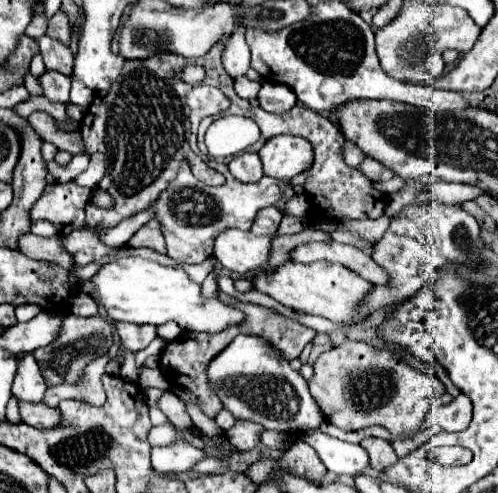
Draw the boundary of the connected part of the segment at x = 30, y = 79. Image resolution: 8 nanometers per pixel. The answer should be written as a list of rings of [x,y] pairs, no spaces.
[[[30,70],[26,71],[26,75],[24,76],[24,86],[27,88],[31,96],[41,96],[43,94],[40,83],[31,74]]]

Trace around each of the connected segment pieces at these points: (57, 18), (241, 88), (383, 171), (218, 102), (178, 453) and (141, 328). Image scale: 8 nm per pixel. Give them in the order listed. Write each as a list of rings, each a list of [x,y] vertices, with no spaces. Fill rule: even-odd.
[[[60,9],[60,11],[56,11],[56,15],[48,21],[48,33],[46,33],[46,35],[50,35],[52,39],[56,39],[56,41],[60,41],[60,43],[64,43],[64,45],[70,45],[70,29],[72,29],[72,25],[70,25],[70,21],[68,21],[68,15]]]
[[[246,75],[240,77],[240,79],[234,79],[234,91],[236,91],[242,99],[254,99],[258,87],[260,87],[260,83],[258,83],[258,81],[250,81]]]
[[[364,157],[362,163],[358,165],[358,169],[364,175],[368,175],[368,179],[392,179],[394,177],[394,173],[388,167],[384,167],[380,161],[376,161],[372,157]]]
[[[194,85],[188,93],[189,121],[191,135],[188,139],[192,149],[198,149],[196,143],[198,127],[203,117],[215,116],[228,109],[228,99],[222,91],[208,85]]]
[[[178,441],[168,447],[154,447],[152,449],[152,469],[156,473],[184,473],[190,465],[204,459],[204,451],[196,449],[184,441]]]
[[[118,323],[116,329],[118,329],[118,335],[122,339],[122,345],[132,353],[146,349],[150,345],[150,341],[156,337],[156,327],[148,327],[148,325]]]

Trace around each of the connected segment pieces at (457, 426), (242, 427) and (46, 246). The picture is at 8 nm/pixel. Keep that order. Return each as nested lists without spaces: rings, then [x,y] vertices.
[[[458,395],[452,403],[442,405],[438,411],[438,425],[444,431],[462,431],[472,419],[472,403],[466,395]]]
[[[236,421],[236,425],[230,431],[226,431],[226,437],[240,451],[250,451],[260,443],[262,431],[264,431],[264,427],[260,427],[258,423]]]
[[[28,233],[28,235],[20,237],[18,249],[32,259],[56,263],[56,265],[60,265],[62,269],[68,269],[68,271],[74,267],[74,259],[64,249],[60,237],[38,237],[38,235]]]

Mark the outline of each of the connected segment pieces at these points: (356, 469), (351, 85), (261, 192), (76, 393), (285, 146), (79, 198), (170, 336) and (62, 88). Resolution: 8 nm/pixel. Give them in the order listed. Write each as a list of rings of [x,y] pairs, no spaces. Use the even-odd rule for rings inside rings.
[[[320,429],[300,433],[298,439],[312,445],[312,449],[318,451],[318,457],[326,465],[326,469],[336,475],[356,475],[368,469],[368,453],[360,445],[334,439]]]
[[[338,1],[310,7],[308,19],[276,33],[248,29],[246,43],[252,51],[252,67],[262,79],[292,87],[298,101],[312,111],[332,111],[356,99],[392,99],[430,111],[460,111],[470,107],[462,93],[438,91],[430,85],[412,85],[384,75],[378,63],[372,27]]]
[[[200,155],[210,167],[214,167],[216,171],[224,173],[226,183],[222,187],[208,187],[200,181],[194,179],[190,167],[186,163],[182,163],[182,167],[178,169],[176,177],[172,179],[172,183],[168,185],[168,191],[162,191],[158,195],[158,199],[146,209],[140,211],[124,221],[120,221],[114,227],[102,229],[100,231],[100,239],[104,245],[120,249],[128,243],[128,239],[140,229],[144,227],[148,221],[152,221],[154,217],[160,221],[162,227],[162,235],[166,241],[166,255],[170,259],[174,259],[176,263],[202,263],[204,259],[208,259],[214,251],[214,239],[220,235],[220,231],[236,227],[242,231],[250,231],[254,215],[264,209],[274,205],[280,197],[282,197],[282,189],[288,187],[288,183],[276,183],[274,179],[262,177],[256,183],[242,183],[238,179],[234,179],[228,171],[228,167],[224,163],[216,163],[214,159],[210,159],[208,155]]]
[[[110,355],[94,359],[92,363],[88,363],[84,367],[84,375],[76,383],[60,383],[60,385],[50,387],[46,391],[44,403],[50,405],[50,407],[58,407],[58,403],[62,399],[76,399],[76,401],[92,403],[94,407],[104,405],[106,395],[104,395],[100,379],[104,375],[104,367],[106,367],[108,361],[110,361]]]
[[[276,135],[260,149],[264,175],[278,181],[288,181],[314,163],[312,145],[294,135]]]
[[[74,181],[50,183],[44,187],[42,197],[34,203],[30,217],[50,221],[58,233],[68,235],[86,227],[84,205],[88,201],[88,187],[80,187]]]
[[[168,322],[157,327],[157,336],[161,337],[166,342],[176,340],[182,331],[176,322]]]
[[[46,71],[40,77],[40,83],[44,87],[44,95],[52,101],[60,101],[66,103],[68,101],[68,93],[70,93],[70,77],[64,77],[56,71]]]

